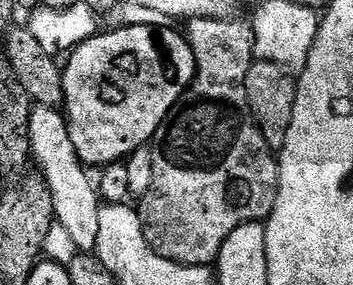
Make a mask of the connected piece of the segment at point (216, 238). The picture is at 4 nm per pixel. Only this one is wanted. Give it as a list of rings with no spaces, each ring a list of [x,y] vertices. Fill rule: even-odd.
[[[228,18],[187,20],[186,38],[196,58],[196,76],[191,87],[176,102],[175,109],[164,118],[164,123],[156,131],[156,137],[150,144],[152,160],[154,161],[154,181],[150,185],[150,189],[139,200],[140,204],[138,204],[140,224],[144,227],[144,236],[150,245],[150,249],[154,249],[154,253],[158,253],[170,261],[184,263],[188,267],[206,267],[215,264],[216,254],[222,249],[226,237],[230,237],[230,233],[234,233],[234,229],[238,229],[238,225],[267,220],[268,216],[272,214],[280,188],[280,161],[277,152],[268,144],[262,129],[256,124],[256,116],[252,114],[246,97],[246,73],[250,73],[256,53],[252,25],[247,18]]]

